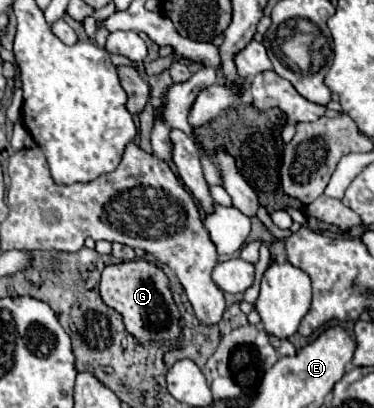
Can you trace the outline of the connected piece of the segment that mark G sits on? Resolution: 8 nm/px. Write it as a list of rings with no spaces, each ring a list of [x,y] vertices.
[[[135,259],[105,267],[101,275],[101,297],[109,307],[117,309],[123,315],[127,331],[135,335],[141,343],[149,343],[153,339],[167,341],[179,337],[181,333],[181,315],[177,305],[173,303],[167,275],[149,261]]]

